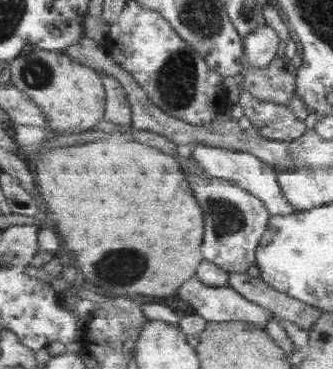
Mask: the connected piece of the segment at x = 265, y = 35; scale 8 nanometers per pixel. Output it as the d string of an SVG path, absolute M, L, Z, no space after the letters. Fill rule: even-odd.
M265 25L244 39L245 61L249 61L250 67L265 68L277 59L281 39L275 29Z

